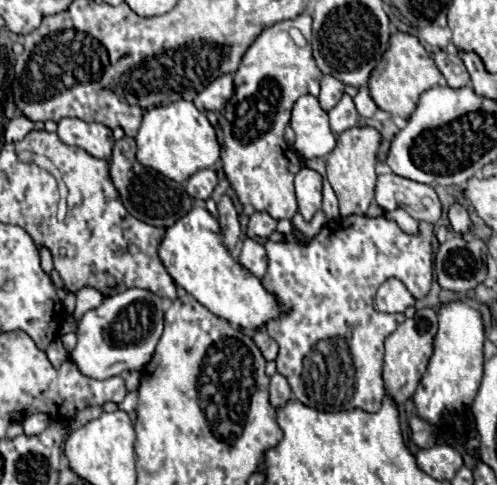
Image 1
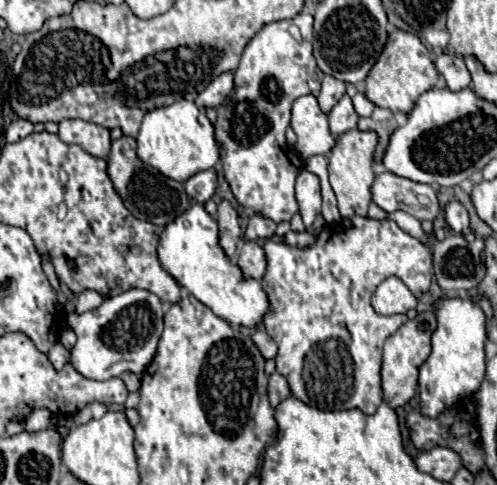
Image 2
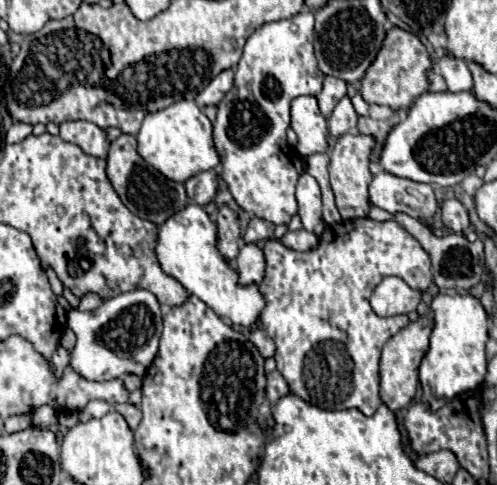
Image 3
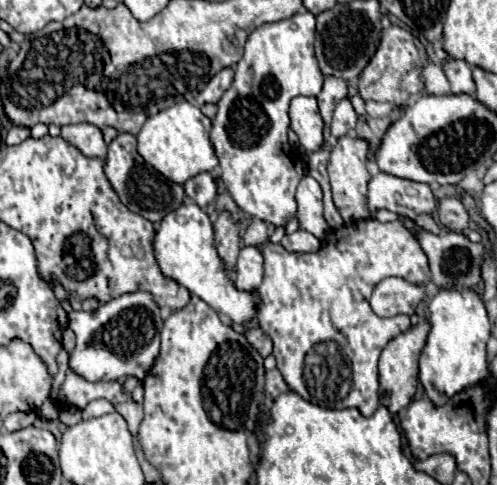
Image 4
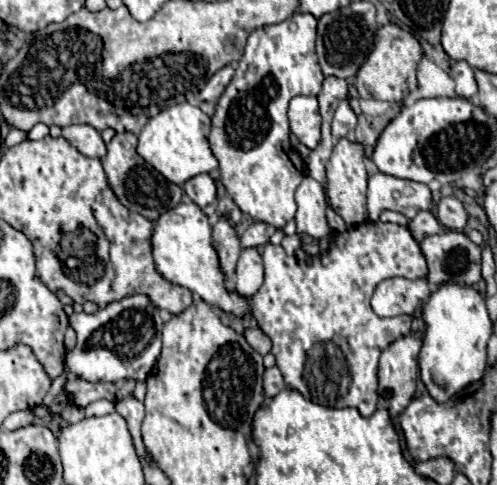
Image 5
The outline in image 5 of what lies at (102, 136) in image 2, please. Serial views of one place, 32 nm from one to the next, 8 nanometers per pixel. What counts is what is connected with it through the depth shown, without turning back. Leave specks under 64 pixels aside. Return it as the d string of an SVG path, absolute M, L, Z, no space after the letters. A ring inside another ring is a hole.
M88 124L64 126L62 138L66 138L84 156L92 156L92 158L104 158L106 156L106 144L104 144L100 132Z

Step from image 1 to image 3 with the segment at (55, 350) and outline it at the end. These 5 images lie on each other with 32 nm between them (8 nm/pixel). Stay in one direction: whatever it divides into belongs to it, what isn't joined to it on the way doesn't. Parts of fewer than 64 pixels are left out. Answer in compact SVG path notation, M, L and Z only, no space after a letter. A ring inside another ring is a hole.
M61 345L58 346L56 352L52 356L52 362L56 368L56 377L60 379L66 366L69 365L70 353Z

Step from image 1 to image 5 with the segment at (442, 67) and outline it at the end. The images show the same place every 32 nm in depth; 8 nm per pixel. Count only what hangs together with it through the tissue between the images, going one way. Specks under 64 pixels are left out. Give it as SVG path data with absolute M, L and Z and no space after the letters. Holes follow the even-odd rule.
M464 60L450 62L450 78L454 80L454 90L458 96L472 98L478 92L474 70Z

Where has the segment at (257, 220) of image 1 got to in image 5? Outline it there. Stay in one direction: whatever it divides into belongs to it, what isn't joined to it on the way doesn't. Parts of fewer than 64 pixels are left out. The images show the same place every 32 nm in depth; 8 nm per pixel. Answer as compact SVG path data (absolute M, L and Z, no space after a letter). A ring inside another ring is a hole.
M254 222L254 224L250 224L250 228L242 234L242 238L240 238L240 242L242 242L242 248L250 248L250 246L264 246L268 240L270 240L270 236L274 234L274 226L270 226L270 224L264 224L264 222Z

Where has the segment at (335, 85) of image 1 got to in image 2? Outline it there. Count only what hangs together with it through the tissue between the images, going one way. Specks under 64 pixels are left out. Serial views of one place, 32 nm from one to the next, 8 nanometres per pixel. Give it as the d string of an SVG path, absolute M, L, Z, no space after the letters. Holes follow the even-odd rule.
M324 76L322 90L318 94L318 104L322 112L328 114L344 94L346 94L346 84L342 80L336 80L334 76Z

